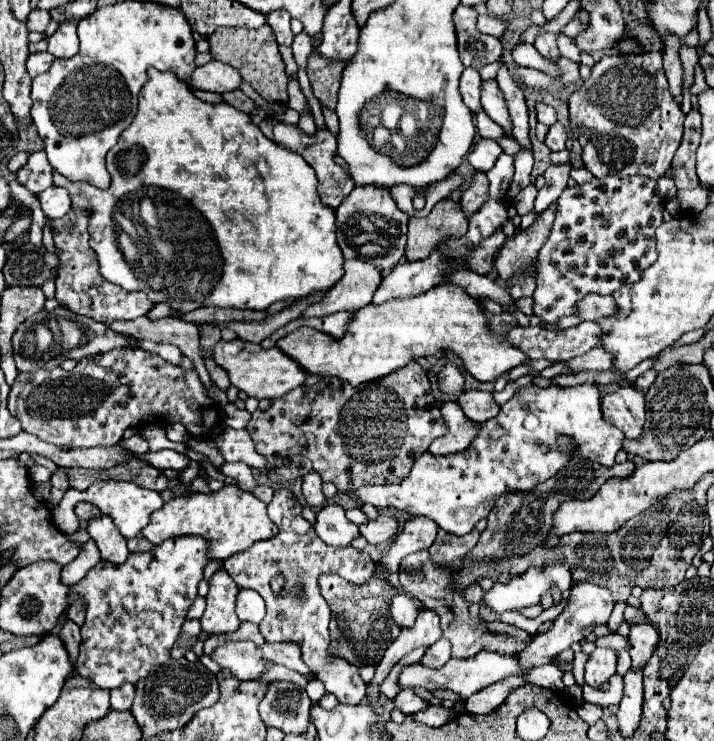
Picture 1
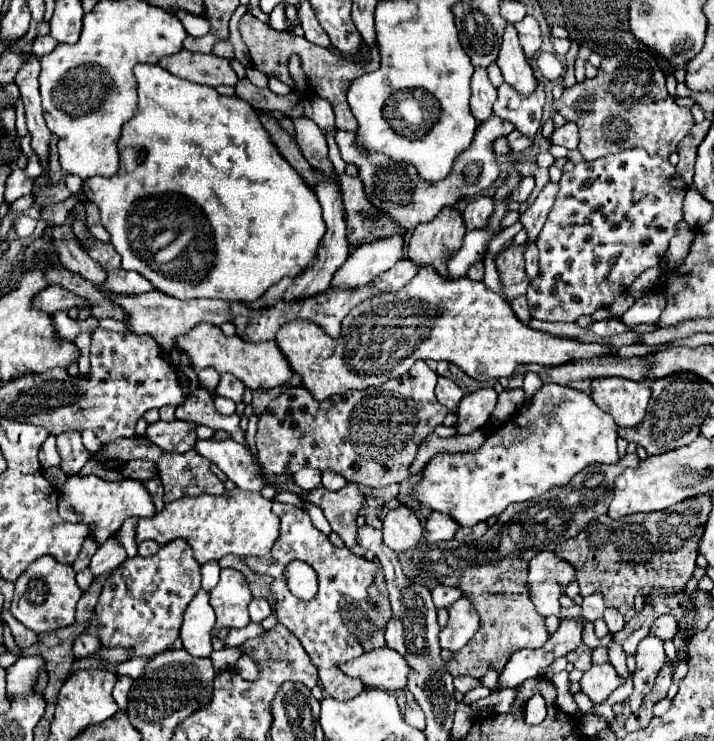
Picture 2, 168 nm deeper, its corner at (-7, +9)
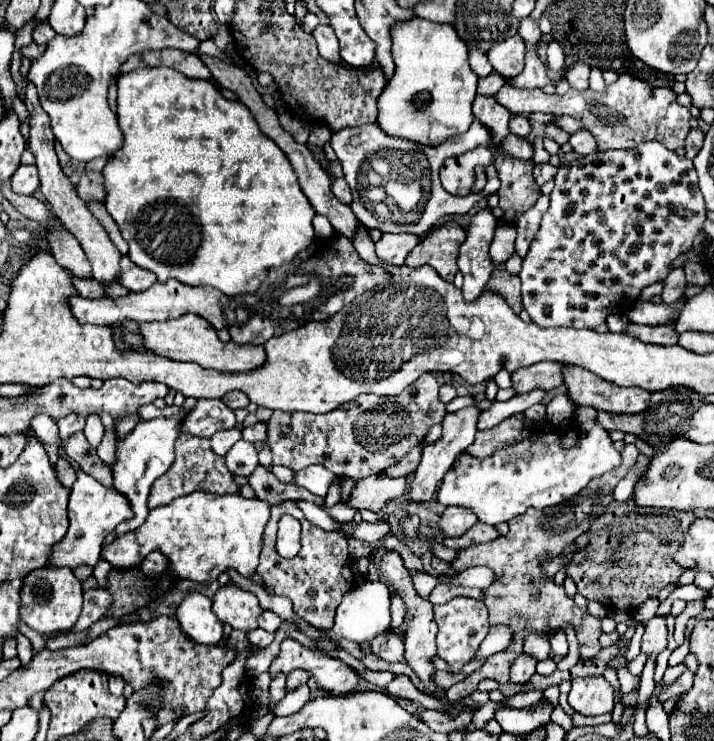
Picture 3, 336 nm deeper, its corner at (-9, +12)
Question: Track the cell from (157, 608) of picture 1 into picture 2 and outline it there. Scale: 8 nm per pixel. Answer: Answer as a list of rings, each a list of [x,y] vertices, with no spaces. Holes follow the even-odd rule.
[[[175,539],[167,545],[161,545],[159,551],[151,557],[135,555],[133,559],[127,557],[103,583],[99,601],[95,605],[95,619],[97,619],[97,633],[103,649],[123,647],[129,653],[129,659],[135,657],[153,657],[157,653],[167,651],[173,641],[179,637],[181,619],[187,603],[197,595],[201,589],[201,565],[193,557],[193,549],[185,539]]]

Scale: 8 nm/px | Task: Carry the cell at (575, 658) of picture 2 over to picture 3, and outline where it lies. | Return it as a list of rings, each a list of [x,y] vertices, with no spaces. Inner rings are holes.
[[[625,444],[625,448],[621,450],[621,464],[617,468],[613,468],[611,472],[591,480],[591,484],[587,484],[587,488],[579,496],[581,502],[573,500],[573,502],[561,504],[559,508],[551,508],[557,512],[539,512],[535,508],[529,508],[527,514],[517,516],[509,522],[507,536],[499,536],[493,542],[477,544],[477,546],[471,546],[471,548],[459,552],[459,560],[451,564],[455,570],[463,570],[469,566],[479,566],[479,564],[495,570],[497,580],[495,580],[495,584],[491,584],[491,588],[485,590],[485,594],[487,594],[485,606],[489,610],[489,622],[491,622],[491,626],[493,624],[511,626],[515,632],[515,638],[505,652],[487,658],[483,668],[469,674],[463,682],[453,684],[447,692],[447,698],[451,702],[457,702],[457,700],[473,694],[477,690],[477,684],[485,678],[493,678],[499,684],[505,684],[509,680],[509,668],[511,668],[513,660],[521,654],[523,640],[531,632],[551,632],[551,630],[561,628],[563,624],[569,624],[575,628],[575,634],[577,634],[579,646],[581,646],[581,658],[585,658],[585,660],[593,658],[601,650],[601,644],[599,644],[601,620],[591,616],[589,612],[579,610],[575,600],[571,596],[567,596],[565,588],[557,586],[553,582],[553,578],[543,578],[541,562],[557,558],[565,550],[567,544],[571,544],[581,532],[587,532],[591,528],[595,518],[599,518],[605,512],[605,506],[613,500],[613,488],[617,486],[619,480],[623,480],[627,476],[627,472],[635,466],[635,462],[637,462],[637,446]]]

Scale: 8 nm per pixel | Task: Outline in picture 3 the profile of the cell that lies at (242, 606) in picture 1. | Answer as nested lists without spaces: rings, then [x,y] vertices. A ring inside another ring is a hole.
[[[265,610],[263,616],[259,616],[259,628],[267,630],[267,632],[275,634],[279,630],[279,626],[281,626],[281,618],[277,614],[273,614],[273,612]]]

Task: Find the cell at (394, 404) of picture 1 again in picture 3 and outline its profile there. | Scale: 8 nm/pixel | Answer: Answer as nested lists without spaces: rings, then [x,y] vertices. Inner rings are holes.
[[[433,374],[419,376],[411,386],[403,390],[403,394],[393,398],[379,398],[371,394],[363,394],[353,402],[347,402],[339,406],[335,412],[327,414],[307,414],[307,412],[281,412],[275,410],[273,416],[267,422],[267,434],[269,434],[269,446],[273,452],[273,464],[287,466],[291,470],[301,470],[311,464],[321,464],[327,470],[331,470],[337,476],[343,478],[365,478],[373,474],[381,474],[385,468],[397,464],[411,448],[419,446],[425,438],[427,430],[433,424],[439,424],[443,416],[447,414],[445,404],[439,400],[439,382]]]

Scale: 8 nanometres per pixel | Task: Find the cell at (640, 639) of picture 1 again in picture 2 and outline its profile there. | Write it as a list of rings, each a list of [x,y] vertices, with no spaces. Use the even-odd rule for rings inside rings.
[[[661,615],[651,625],[651,635],[657,635],[659,639],[671,639],[677,633],[677,621],[673,621],[671,615]]]

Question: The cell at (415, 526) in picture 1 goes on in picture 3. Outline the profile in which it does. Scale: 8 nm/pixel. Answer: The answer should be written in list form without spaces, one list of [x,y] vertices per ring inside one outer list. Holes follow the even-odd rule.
[[[447,506],[445,512],[441,514],[441,530],[445,536],[455,538],[467,532],[473,524],[477,522],[475,512],[469,508],[459,508],[459,506]]]

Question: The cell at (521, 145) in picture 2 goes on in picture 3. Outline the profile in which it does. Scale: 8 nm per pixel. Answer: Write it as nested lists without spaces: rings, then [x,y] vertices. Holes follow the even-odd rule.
[[[513,116],[511,122],[509,122],[509,128],[511,128],[511,134],[517,134],[517,136],[529,136],[531,132],[531,126],[529,126],[529,120],[523,118],[523,116]]]

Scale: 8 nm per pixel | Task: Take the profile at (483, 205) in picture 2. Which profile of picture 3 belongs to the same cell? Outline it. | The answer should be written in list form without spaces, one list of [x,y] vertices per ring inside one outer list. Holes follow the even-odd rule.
[[[485,208],[471,220],[467,238],[461,244],[457,262],[459,262],[459,270],[465,276],[465,284],[463,284],[465,302],[475,300],[481,294],[487,280],[491,278],[495,264],[491,262],[489,256],[489,244],[493,240],[495,228],[497,228],[497,220]]]

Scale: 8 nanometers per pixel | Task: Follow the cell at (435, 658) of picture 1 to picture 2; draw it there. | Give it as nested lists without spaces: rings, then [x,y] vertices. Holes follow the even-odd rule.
[[[459,599],[457,603],[453,603],[453,607],[449,607],[449,623],[439,635],[441,649],[459,651],[477,633],[477,627],[477,613],[469,607],[467,599]]]

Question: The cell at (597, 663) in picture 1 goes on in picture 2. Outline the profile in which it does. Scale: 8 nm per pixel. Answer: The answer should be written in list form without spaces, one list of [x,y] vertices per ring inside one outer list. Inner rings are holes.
[[[601,663],[585,671],[581,679],[581,693],[589,695],[593,703],[603,703],[621,685],[625,685],[625,681],[617,675],[613,663]]]

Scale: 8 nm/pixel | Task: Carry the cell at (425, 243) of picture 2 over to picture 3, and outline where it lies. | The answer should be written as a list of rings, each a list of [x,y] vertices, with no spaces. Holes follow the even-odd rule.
[[[457,224],[439,226],[439,228],[431,230],[425,238],[421,238],[417,248],[413,248],[413,252],[407,256],[405,264],[411,268],[419,268],[419,266],[427,264],[427,266],[435,268],[443,280],[453,282],[453,278],[459,270],[457,268],[459,246],[463,244],[465,236],[467,236],[465,230]]]

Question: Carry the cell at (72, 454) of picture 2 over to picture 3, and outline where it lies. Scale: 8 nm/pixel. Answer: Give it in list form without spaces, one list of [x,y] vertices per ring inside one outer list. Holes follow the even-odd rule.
[[[67,414],[65,418],[57,420],[57,426],[59,426],[59,434],[61,434],[63,438],[69,438],[69,436],[75,434],[75,432],[83,432],[85,418],[81,418],[79,414]]]

